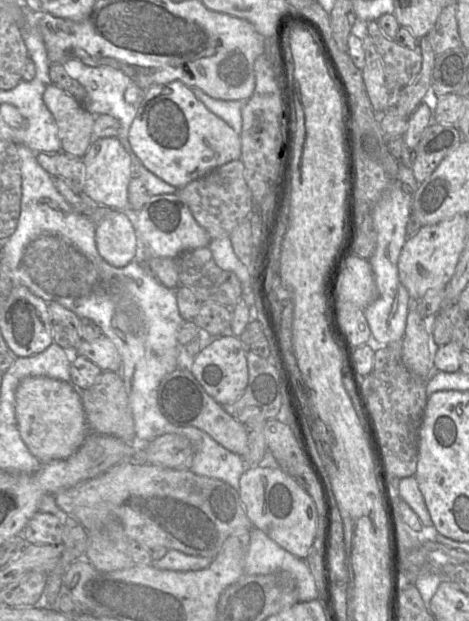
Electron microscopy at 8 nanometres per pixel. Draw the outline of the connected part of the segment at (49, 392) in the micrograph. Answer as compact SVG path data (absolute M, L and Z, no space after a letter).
M45 376L27 377L16 390L16 421L30 453L42 464L70 457L87 437L80 391L71 382Z

